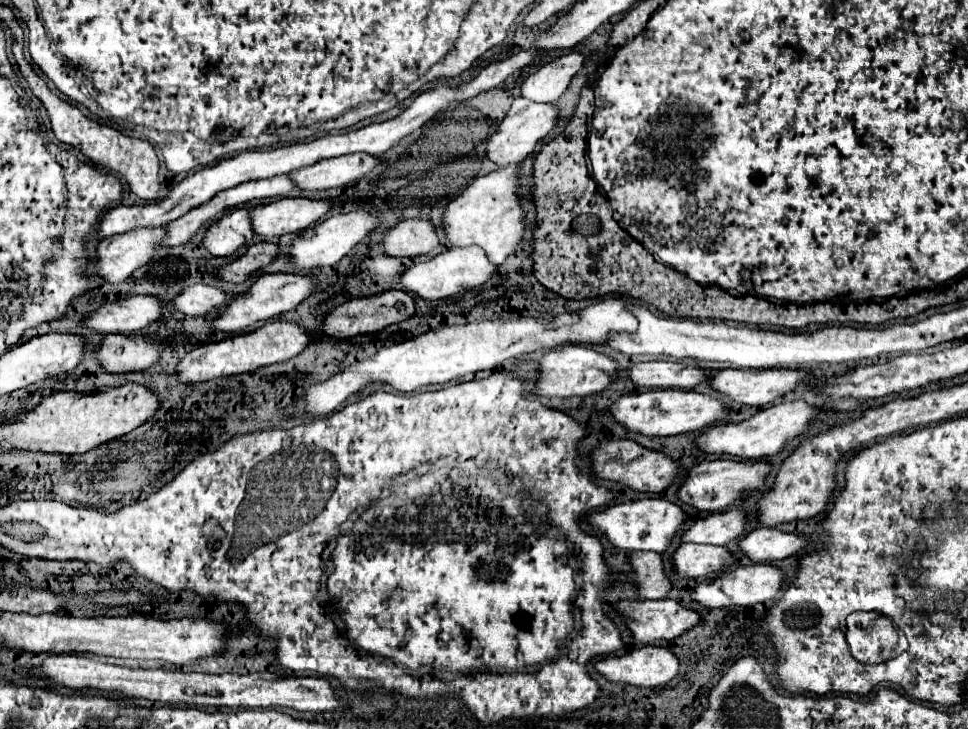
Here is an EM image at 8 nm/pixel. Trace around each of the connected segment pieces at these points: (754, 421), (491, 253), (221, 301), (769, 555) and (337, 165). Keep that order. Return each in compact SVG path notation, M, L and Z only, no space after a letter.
M784 401L778 405L772 405L754 417L742 421L742 423L724 423L710 427L708 431L700 433L694 439L694 445L710 455L730 455L740 459L760 459L766 455L774 455L782 451L782 447L792 439L798 437L806 425L810 425L818 417L818 409L810 407L804 401Z
M510 165L496 169L484 177L478 177L460 193L460 197L456 195L446 205L446 211L442 215L442 227L452 247L478 245L484 249L486 257L494 265L500 265L508 255L512 255L514 247L518 247L526 231L522 213L524 197L516 195L518 173L520 165Z
M190 285L182 289L174 299L168 301L168 307L190 315L190 317L200 317L208 315L210 311L218 309L220 305L226 305L226 295L218 287L212 285Z
M754 529L744 539L738 541L740 551L752 563L786 559L790 555L796 555L806 545L808 545L808 539L778 531L778 529Z
M366 153L342 155L334 159L324 159L314 165L290 171L290 181L298 191L318 191L330 187L348 185L362 175L370 173L380 161Z

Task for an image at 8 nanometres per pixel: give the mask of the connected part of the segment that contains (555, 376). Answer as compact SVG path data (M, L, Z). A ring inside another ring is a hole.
M566 345L566 347L558 347L558 349L544 353L538 361L538 371L540 371L540 375L538 375L536 387L532 389L536 395L544 395L544 397L580 395L580 397L586 397L586 395L604 391L612 381L616 381L618 363L602 353L588 349L588 347Z

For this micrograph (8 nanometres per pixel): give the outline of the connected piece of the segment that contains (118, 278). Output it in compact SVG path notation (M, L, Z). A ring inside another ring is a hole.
M140 227L138 231L100 241L96 249L96 275L108 283L122 283L140 265L148 263L158 249L162 249L160 241L164 235L162 227Z

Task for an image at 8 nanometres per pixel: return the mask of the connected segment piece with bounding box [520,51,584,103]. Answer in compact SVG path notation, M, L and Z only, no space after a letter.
M572 51L528 75L520 95L536 103L554 103L570 85L570 79L584 67L584 55Z

